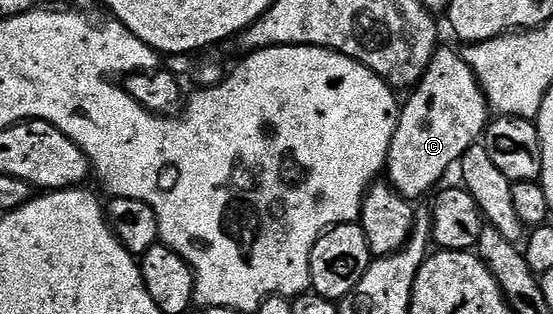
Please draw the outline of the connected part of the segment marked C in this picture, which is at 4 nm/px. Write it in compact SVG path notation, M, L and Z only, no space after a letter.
M444 48L436 49L426 72L407 98L388 149L386 175L396 193L417 200L423 194L431 195L441 185L444 173L451 166L453 169L460 157L481 141L490 122L490 107L463 53L456 51L455 54Z

